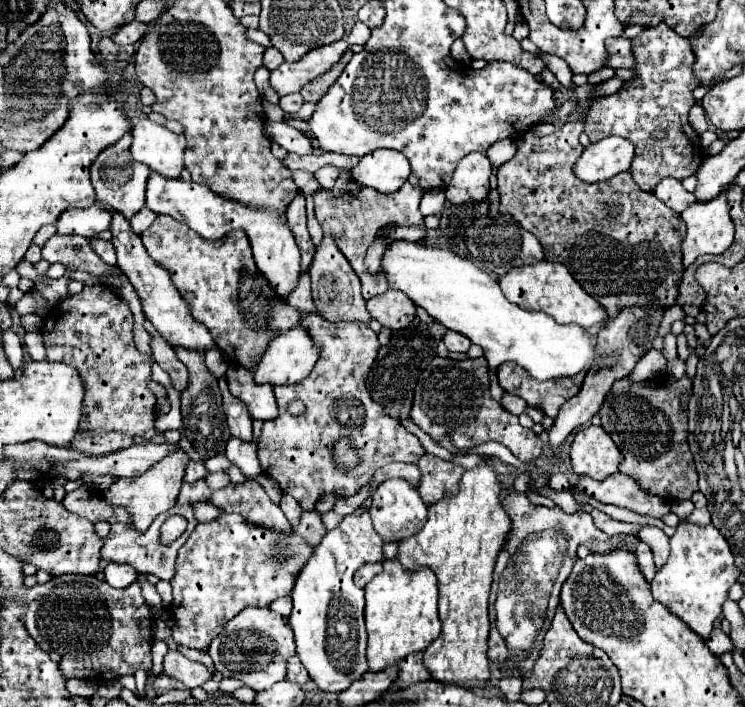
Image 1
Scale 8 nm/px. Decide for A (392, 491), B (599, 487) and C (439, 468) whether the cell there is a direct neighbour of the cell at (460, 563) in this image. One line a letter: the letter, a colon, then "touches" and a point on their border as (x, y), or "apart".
A: touches (419, 528)
B: apart
C: touches (450, 493)

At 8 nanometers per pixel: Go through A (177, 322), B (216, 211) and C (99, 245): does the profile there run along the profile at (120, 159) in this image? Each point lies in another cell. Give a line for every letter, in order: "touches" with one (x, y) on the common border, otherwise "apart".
A: touches (120, 214)
B: touches (145, 188)
C: apart

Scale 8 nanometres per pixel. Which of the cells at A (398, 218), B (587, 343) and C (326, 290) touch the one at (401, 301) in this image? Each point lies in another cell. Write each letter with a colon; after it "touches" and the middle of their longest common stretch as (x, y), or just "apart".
A: touches (379, 293)
B: touches (404, 294)
C: touches (368, 310)

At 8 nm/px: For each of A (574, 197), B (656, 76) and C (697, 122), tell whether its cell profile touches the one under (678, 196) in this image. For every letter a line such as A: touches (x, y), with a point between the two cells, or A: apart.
A: touches (664, 203)
B: touches (663, 178)
C: apart

